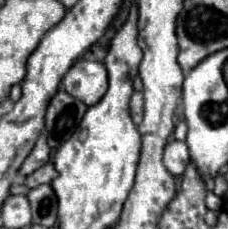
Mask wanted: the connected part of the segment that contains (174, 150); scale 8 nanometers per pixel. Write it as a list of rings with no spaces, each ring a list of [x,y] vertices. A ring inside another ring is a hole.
[[[177,140],[169,142],[169,144],[165,146],[163,164],[165,164],[165,168],[167,168],[175,178],[181,176],[181,174],[185,172],[187,164],[189,164],[189,150],[187,150],[185,142],[177,142]]]

